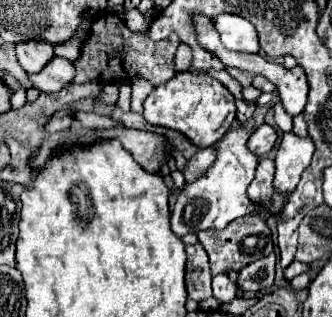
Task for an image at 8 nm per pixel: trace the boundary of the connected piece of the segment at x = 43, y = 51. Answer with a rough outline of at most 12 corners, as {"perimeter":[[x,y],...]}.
{"perimeter":[[44,40],[16,44],[26,72],[38,72],[54,56]]}

